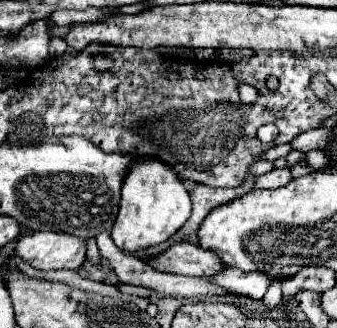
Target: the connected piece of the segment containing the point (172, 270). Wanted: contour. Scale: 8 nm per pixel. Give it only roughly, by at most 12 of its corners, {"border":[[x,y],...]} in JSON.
{"border":[[177,242],[145,262],[159,272],[209,276],[223,268],[213,252]]}

